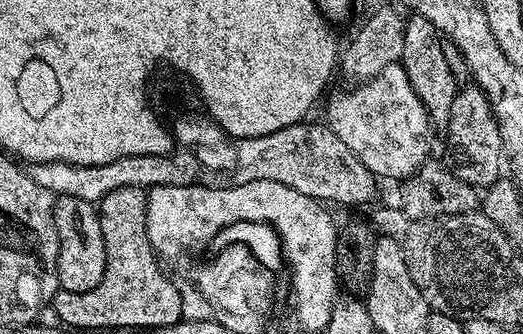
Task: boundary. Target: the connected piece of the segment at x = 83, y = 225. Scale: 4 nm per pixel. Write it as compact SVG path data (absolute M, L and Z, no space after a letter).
M75 195L57 197L53 203L53 218L59 235L58 286L66 293L82 293L99 287L99 279L103 279L107 267L107 251L98 206L87 199L75 199Z

